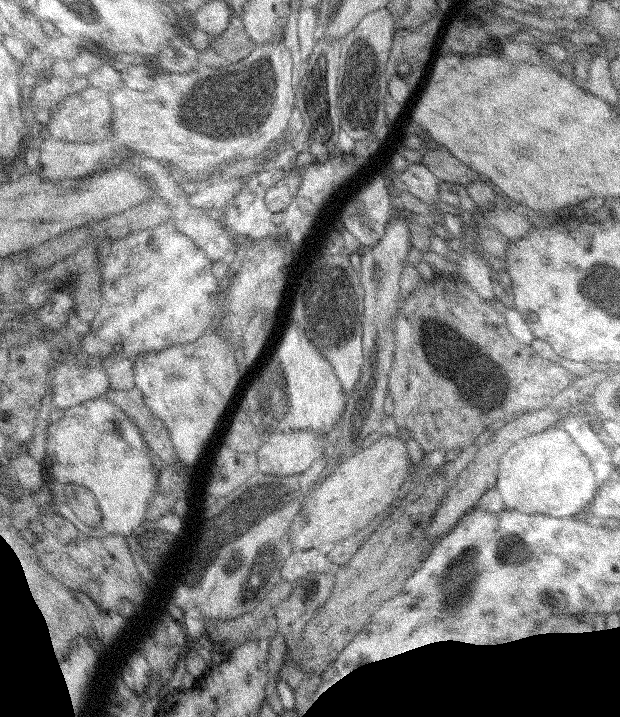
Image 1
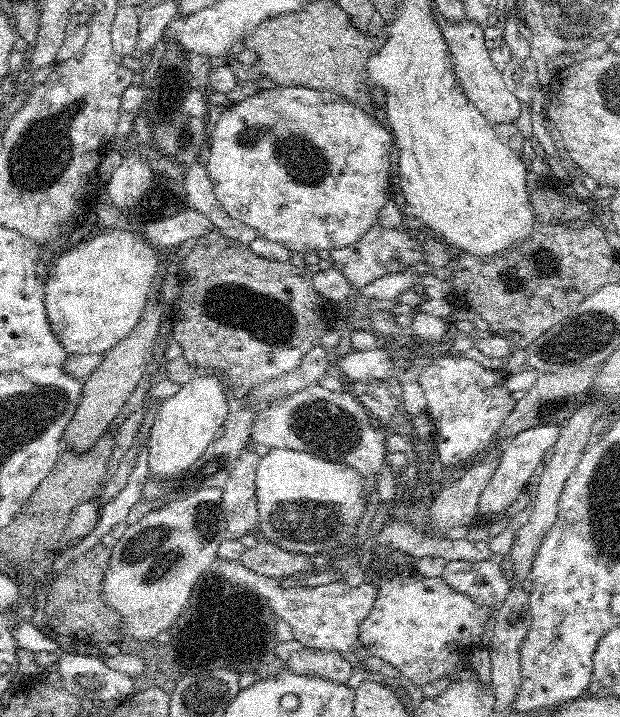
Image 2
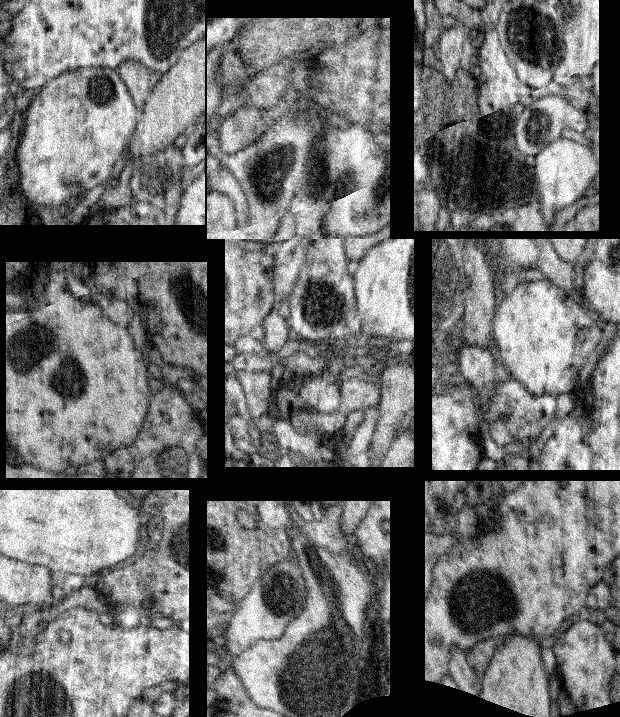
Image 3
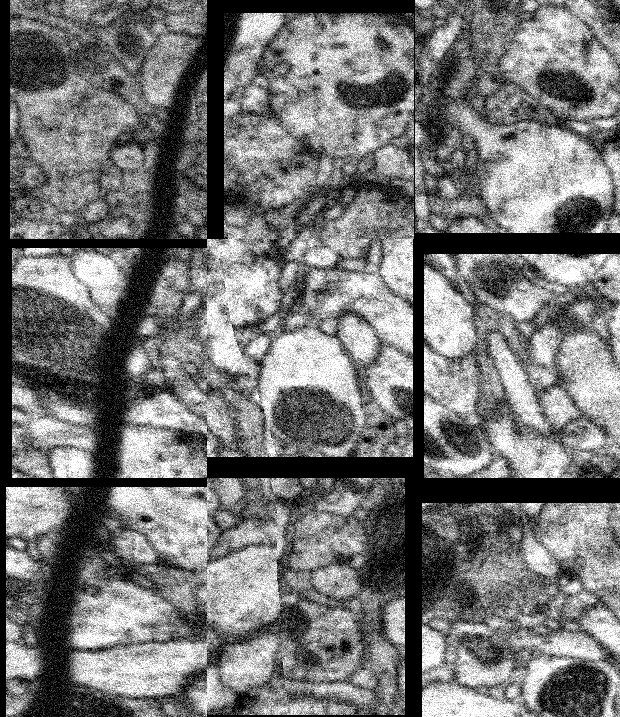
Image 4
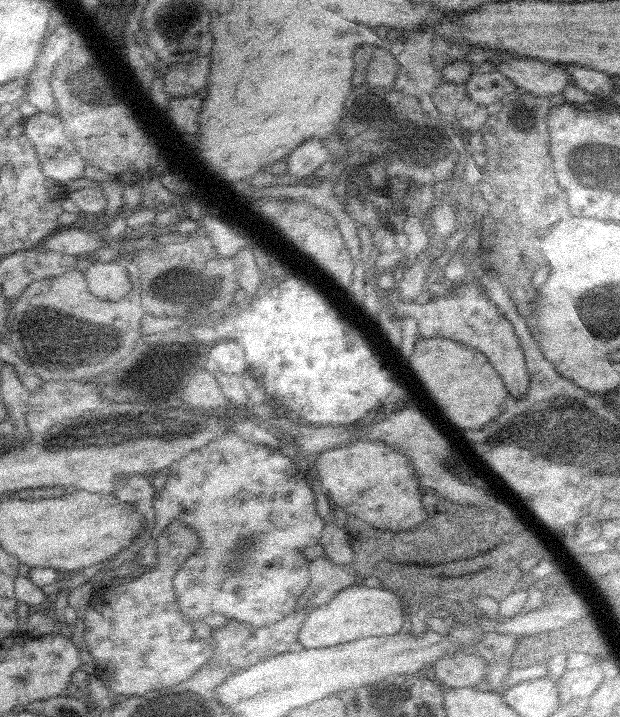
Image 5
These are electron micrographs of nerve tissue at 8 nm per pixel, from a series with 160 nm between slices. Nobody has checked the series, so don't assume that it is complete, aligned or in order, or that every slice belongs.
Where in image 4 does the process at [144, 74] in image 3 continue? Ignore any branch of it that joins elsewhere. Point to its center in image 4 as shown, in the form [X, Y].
[611, 281]

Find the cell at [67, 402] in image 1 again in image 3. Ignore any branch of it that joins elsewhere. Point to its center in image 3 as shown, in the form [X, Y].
[614, 297]

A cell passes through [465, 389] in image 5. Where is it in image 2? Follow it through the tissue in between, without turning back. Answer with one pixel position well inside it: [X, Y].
[185, 423]

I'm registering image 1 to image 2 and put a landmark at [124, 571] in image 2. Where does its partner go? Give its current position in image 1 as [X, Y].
[250, 572]

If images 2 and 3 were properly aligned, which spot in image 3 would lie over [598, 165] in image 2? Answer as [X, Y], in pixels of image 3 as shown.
[98, 645]

